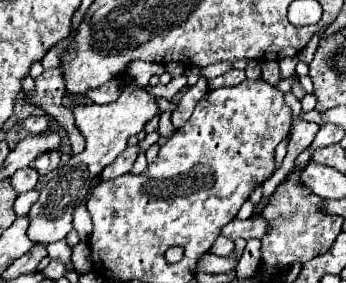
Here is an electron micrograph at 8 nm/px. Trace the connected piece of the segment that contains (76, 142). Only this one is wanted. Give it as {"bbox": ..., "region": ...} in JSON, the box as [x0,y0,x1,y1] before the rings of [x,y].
{"bbox":[29,65,85,155],"region":[[[63,65],[55,69],[45,69],[41,77],[35,79],[35,99],[29,99],[29,103],[39,105],[45,113],[53,115],[59,125],[67,131],[73,155],[79,155],[85,149],[83,133],[77,129],[71,111],[61,103],[65,95],[65,79],[63,79]]]}

